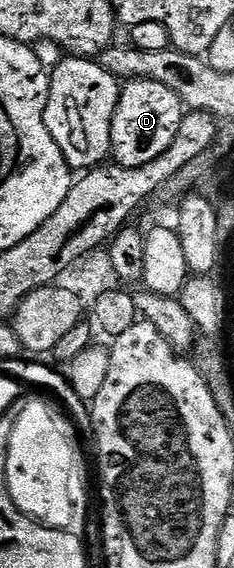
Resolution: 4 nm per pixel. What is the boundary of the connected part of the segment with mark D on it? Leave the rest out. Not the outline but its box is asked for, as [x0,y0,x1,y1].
[111,80,184,168]

